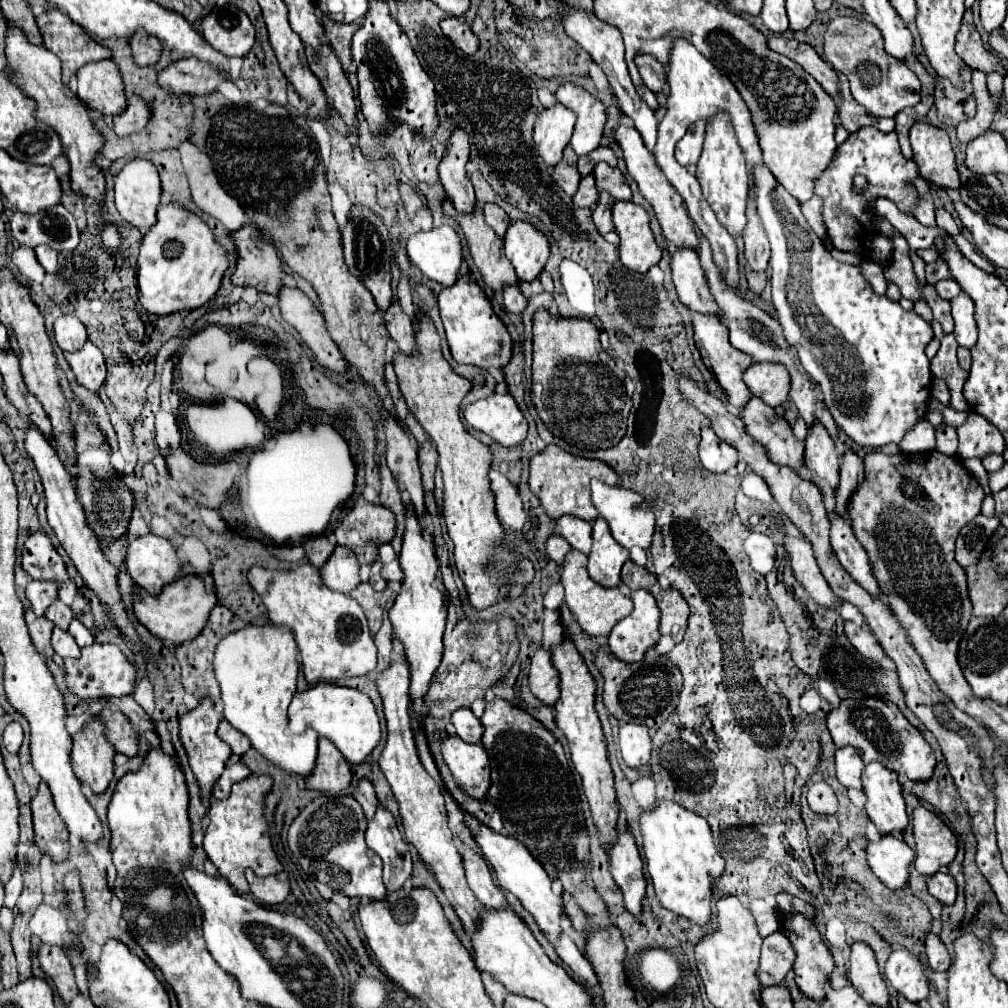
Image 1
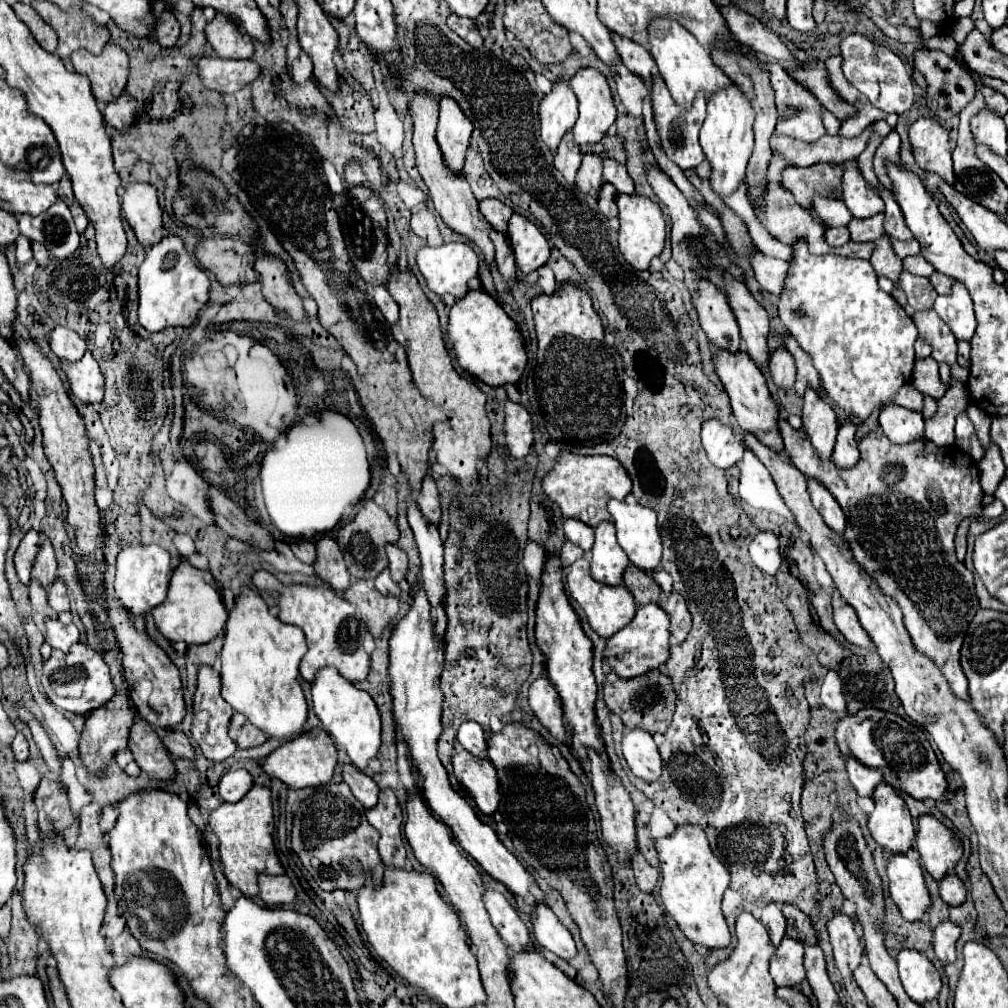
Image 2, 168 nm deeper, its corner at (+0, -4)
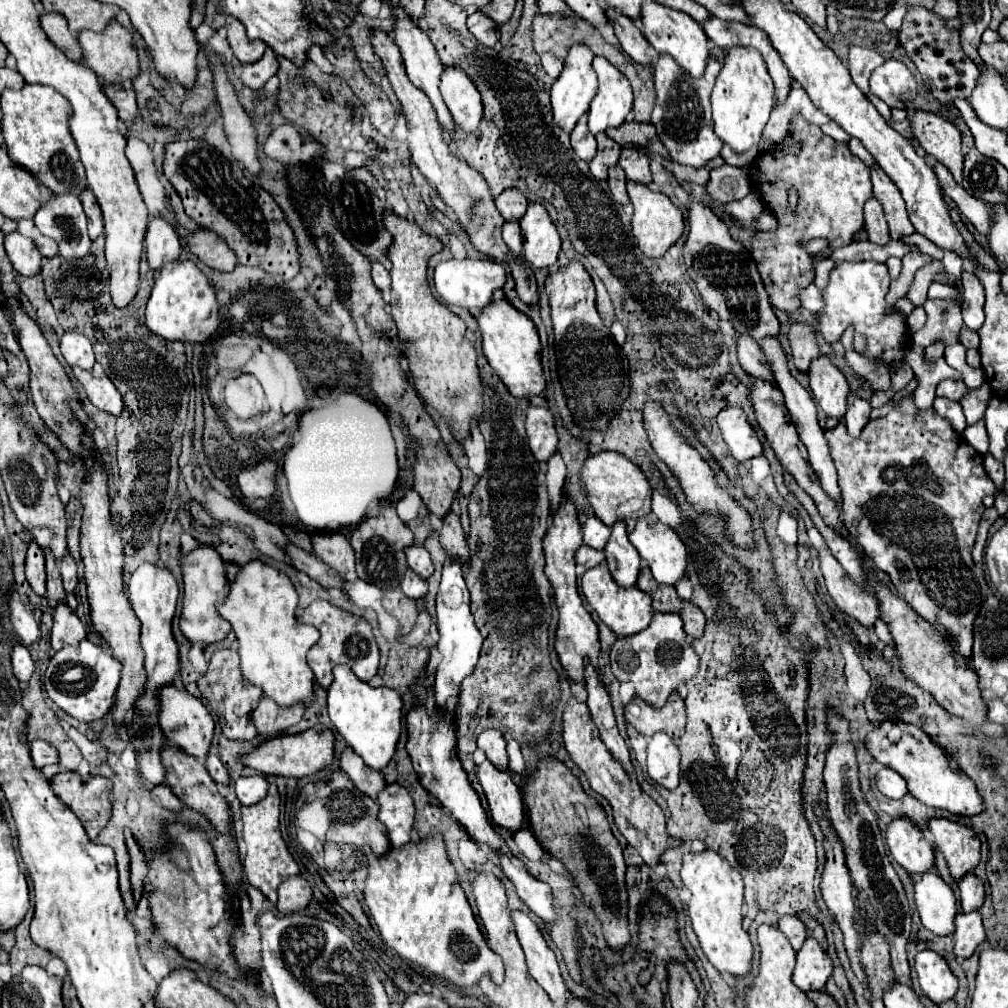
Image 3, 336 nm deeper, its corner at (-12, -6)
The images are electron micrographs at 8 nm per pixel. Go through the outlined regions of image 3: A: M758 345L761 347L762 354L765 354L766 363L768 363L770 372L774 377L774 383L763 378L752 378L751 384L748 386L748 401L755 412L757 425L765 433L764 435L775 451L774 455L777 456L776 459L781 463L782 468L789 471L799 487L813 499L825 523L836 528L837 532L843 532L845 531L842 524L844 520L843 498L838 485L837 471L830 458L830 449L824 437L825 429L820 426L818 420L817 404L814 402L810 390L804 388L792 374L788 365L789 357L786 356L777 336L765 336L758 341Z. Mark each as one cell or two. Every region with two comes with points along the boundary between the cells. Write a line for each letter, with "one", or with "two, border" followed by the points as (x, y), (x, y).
A: two, border (774, 383), (783, 395), (785, 410), (806, 448), (815, 479), (833, 503), (841, 522)

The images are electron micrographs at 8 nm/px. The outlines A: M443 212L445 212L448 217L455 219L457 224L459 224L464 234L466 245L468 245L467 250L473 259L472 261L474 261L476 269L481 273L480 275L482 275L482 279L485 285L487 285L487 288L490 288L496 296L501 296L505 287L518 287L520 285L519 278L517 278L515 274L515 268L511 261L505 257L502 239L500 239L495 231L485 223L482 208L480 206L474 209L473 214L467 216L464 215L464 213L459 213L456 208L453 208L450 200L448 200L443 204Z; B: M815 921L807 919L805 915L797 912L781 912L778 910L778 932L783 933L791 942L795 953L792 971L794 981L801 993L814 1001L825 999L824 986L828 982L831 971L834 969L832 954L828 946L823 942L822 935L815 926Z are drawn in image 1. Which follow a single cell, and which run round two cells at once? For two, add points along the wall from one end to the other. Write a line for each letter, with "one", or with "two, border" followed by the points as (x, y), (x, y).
A: one
B: one

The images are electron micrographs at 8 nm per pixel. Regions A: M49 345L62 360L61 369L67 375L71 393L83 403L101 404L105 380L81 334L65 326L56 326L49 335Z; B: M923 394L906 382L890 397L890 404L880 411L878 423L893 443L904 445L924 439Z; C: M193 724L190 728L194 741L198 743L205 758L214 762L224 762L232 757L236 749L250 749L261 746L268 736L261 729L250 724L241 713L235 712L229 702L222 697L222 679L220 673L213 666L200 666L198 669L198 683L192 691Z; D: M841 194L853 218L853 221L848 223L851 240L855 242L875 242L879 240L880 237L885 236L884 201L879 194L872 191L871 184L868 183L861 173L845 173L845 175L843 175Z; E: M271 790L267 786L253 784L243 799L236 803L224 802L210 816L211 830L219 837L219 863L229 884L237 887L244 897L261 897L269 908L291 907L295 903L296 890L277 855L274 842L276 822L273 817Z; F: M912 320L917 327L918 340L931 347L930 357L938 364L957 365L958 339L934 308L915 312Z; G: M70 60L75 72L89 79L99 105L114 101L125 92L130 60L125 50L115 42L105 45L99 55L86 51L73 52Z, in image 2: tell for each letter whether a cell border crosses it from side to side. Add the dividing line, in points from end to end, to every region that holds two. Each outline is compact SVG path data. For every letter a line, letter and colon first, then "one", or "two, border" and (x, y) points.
A: two, border (86, 349), (82, 357), (76, 361), (62, 360)
B: two, border (890, 404), (896, 403), (920, 412)
C: two, border (235, 712), (229, 721), (228, 734), (235, 742), (237, 748)
D: two, border (883, 212), (877, 212), (866, 218), (853, 221)
E: two, border (284, 874), (263, 873), (257, 879), (258, 895)
F: one
G: one

